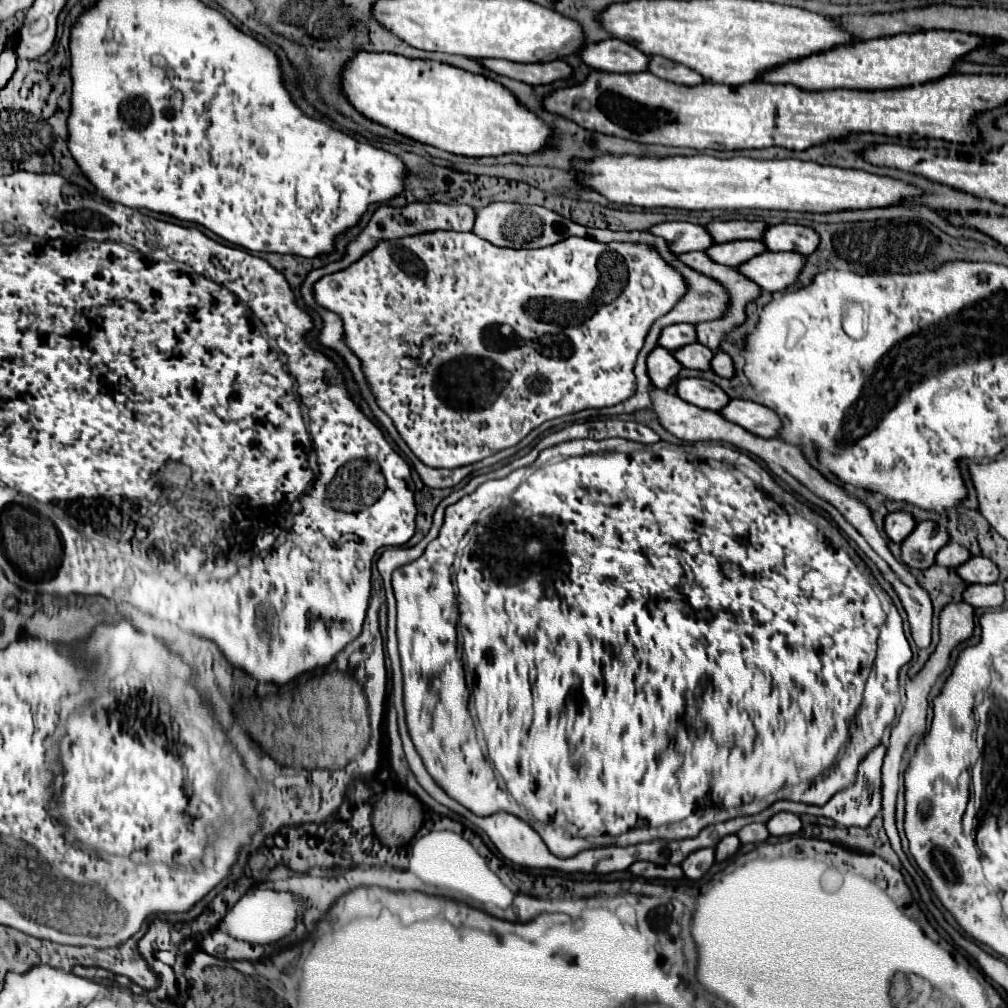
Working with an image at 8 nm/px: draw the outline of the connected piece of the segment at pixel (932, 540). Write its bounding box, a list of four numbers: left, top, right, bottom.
[902,521,948,569]

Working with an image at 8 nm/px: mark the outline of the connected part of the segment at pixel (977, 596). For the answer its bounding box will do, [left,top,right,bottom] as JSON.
[962,583,1004,609]

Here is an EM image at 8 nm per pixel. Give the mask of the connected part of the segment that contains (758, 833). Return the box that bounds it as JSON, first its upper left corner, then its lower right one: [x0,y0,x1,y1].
[736,823,768,843]

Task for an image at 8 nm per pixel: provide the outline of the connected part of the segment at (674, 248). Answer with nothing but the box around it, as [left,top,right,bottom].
[648,223,714,255]

